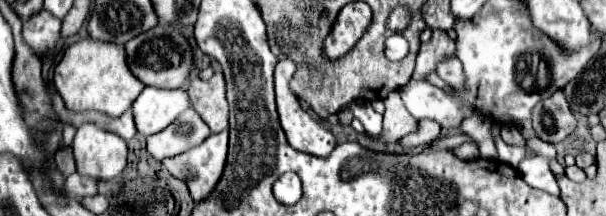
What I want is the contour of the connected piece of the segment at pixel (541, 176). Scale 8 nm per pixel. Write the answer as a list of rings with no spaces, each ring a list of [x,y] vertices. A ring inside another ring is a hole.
[[[527,139],[527,145],[535,151],[535,157],[529,157],[519,165],[521,177],[531,187],[543,189],[551,195],[559,195],[559,185],[551,173],[551,161],[555,159],[555,147],[541,139]]]

